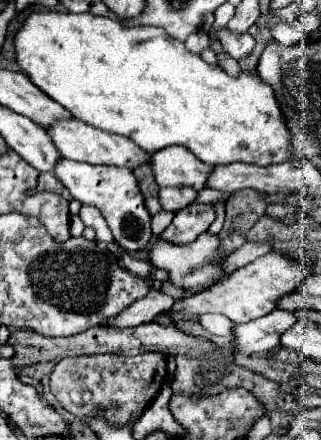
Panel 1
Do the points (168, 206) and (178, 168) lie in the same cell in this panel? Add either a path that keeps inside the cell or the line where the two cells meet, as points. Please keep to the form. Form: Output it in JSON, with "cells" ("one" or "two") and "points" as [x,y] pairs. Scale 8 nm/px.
{"cells":"two","points":[[160,189],[168,187],[191,187],[198,192]]}

